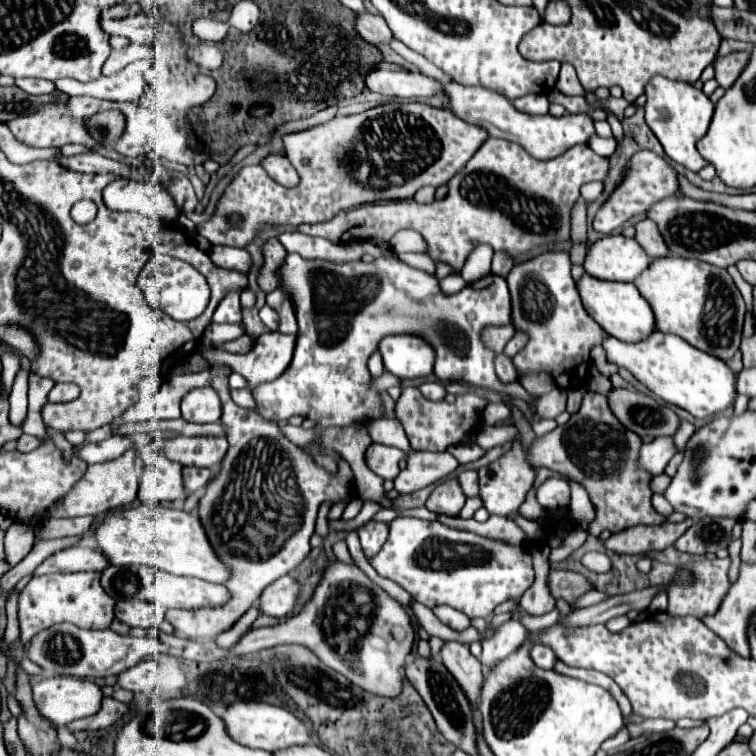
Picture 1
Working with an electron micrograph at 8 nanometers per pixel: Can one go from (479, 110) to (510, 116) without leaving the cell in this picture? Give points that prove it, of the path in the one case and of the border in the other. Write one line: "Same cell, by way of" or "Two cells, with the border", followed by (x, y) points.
Same cell, by way of (501, 106)

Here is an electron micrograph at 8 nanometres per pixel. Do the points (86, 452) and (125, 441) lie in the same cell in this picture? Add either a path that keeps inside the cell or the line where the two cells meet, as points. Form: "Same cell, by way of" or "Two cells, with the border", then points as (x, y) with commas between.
Same cell, by way of (88, 453)

